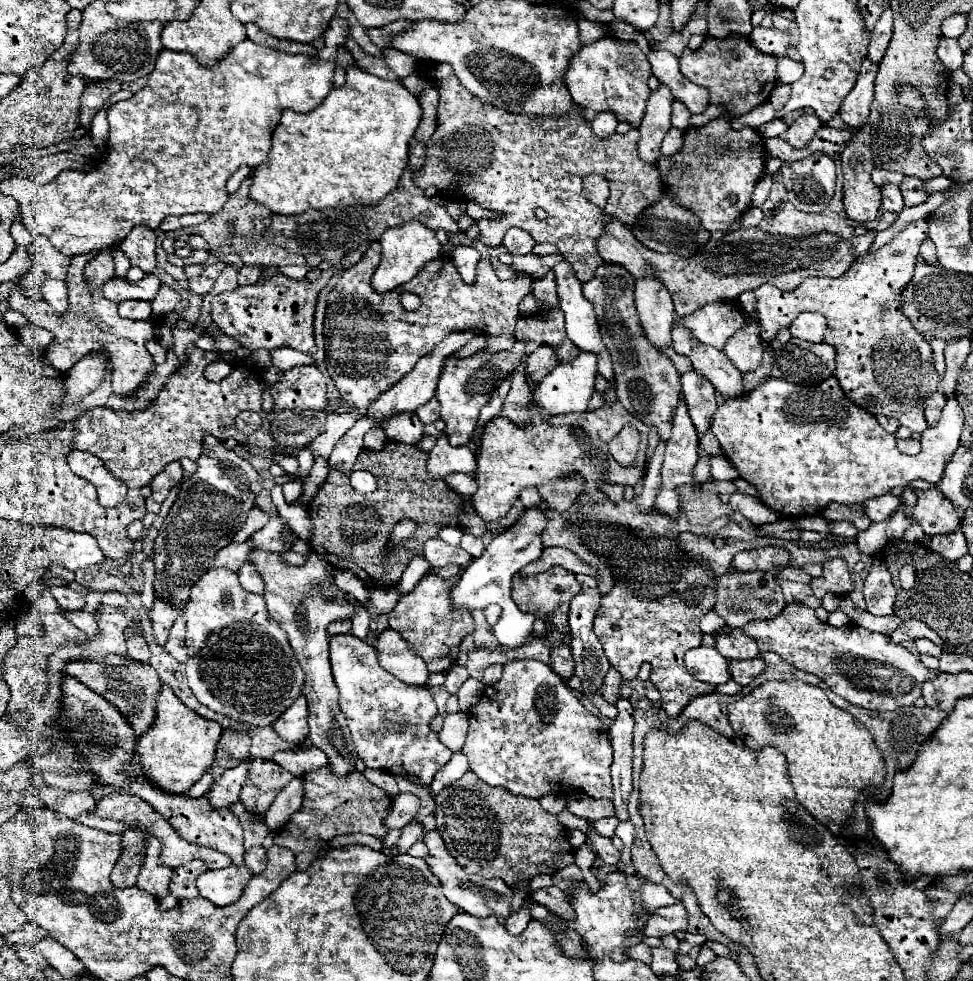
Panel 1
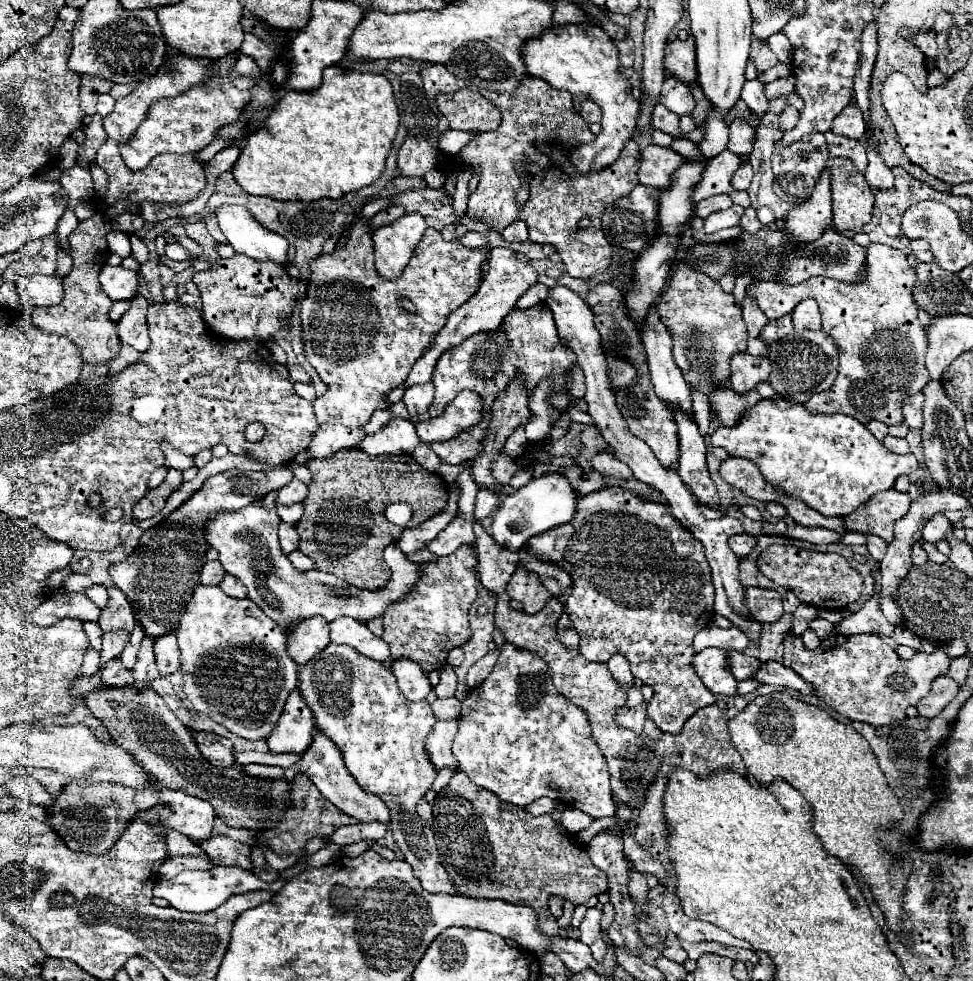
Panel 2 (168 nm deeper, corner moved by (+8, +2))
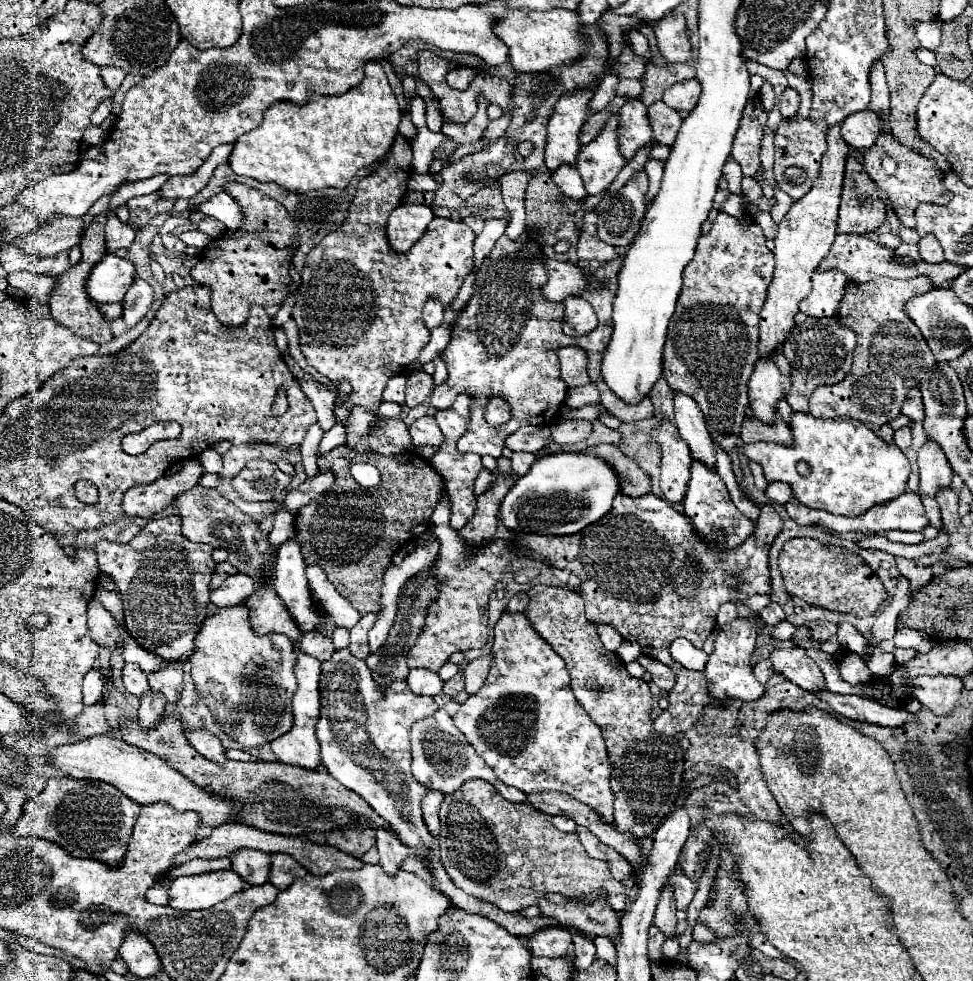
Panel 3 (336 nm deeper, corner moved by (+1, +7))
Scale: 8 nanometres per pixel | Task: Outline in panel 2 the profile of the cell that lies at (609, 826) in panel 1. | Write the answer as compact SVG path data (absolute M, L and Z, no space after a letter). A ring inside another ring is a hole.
M565 808L563 816L561 816L561 824L565 826L565 830L567 830L569 834L581 832L583 828L591 826L591 822L593 822L591 816L587 816L587 814L583 814L583 812L575 810L575 808Z

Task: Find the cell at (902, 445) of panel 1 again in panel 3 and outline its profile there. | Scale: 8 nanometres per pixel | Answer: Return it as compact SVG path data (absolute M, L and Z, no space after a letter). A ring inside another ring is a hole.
M902 427L898 431L894 431L894 445L900 447L902 451L910 449L910 443L912 443L912 435L910 435L910 427Z

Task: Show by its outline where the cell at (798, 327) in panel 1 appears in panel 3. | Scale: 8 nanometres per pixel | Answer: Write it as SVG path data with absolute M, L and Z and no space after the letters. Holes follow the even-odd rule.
M824 271L812 275L812 291L800 301L800 311L808 317L834 317L848 277L840 271Z

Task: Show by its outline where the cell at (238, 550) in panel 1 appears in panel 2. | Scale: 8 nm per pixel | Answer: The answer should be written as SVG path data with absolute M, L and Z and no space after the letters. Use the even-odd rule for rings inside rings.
M213 560L213 562L205 562L201 576L203 576L201 582L203 582L205 586L217 586L217 584L223 580L225 570L223 570L223 566L219 564L219 560Z

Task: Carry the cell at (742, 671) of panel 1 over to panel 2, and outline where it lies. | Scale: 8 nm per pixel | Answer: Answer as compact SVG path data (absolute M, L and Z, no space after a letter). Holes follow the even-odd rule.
M769 660L769 662L763 662L761 668L759 668L759 674L755 674L755 678L763 684L775 684L775 686L785 686L785 688L791 688L791 690L797 690L801 694L807 694L807 696L817 696L815 688L805 682L799 674L791 672L791 668L785 668L783 664L775 662L775 660Z

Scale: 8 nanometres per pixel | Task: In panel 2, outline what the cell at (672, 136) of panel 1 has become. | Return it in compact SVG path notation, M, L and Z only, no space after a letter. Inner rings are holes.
M649 144L641 152L641 160L639 160L639 170L637 170L639 184L665 188L667 182L671 182L671 174L681 166L681 162L685 162L685 158L673 152L671 148Z

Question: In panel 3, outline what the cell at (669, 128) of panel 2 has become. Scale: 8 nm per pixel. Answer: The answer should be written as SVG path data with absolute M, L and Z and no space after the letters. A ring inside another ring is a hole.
M656 101L648 107L654 139L664 145L672 145L678 137L678 129L682 125L682 117L678 111L670 109L664 101Z

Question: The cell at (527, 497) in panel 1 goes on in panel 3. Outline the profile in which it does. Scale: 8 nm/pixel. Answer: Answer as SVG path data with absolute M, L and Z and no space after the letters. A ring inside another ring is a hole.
M514 453L514 455L510 457L510 461L512 461L512 471L514 471L514 475L524 477L524 475L530 471L532 463L536 461L536 455L534 455L534 453Z

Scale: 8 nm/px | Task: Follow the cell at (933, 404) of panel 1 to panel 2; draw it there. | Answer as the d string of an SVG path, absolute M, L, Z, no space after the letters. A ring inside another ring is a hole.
M917 392L911 398L907 398L905 406L903 406L903 422L909 428L921 428L923 426L923 394Z

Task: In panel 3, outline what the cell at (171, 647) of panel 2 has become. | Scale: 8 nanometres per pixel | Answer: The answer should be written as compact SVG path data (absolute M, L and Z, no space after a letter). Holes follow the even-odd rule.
M166 661L166 667L154 671L148 675L150 687L156 691L162 691L166 695L168 703L174 703L182 691L182 675L184 675L184 663L182 661Z

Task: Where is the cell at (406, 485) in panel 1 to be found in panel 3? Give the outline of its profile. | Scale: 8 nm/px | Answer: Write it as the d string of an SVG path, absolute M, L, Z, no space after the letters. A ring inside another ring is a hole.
M336 447L330 453L322 455L318 459L318 469L326 471L330 469L334 473L332 487L322 493L318 499L304 505L296 515L296 531L298 541L302 547L302 557L306 563L320 563L324 571L328 573L328 579L334 583L334 587L354 605L354 609L360 615L366 613L378 613L382 607L382 585L384 585L384 571L390 565L390 559L396 549L400 549L406 541L410 541L414 535L420 535L430 527L430 517L438 505L438 501L444 495L444 479L442 475L416 451L404 451L398 455L380 455L376 451L358 453L350 447ZM352 463L370 463L380 473L382 479L374 489L360 487L354 477L350 475Z

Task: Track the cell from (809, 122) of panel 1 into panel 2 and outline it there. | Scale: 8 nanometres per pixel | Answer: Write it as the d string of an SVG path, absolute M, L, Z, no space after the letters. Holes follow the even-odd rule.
M785 106L783 108L783 112L781 112L781 116L779 116L779 130L783 130L783 132L787 132L787 130L791 130L793 126L795 126L795 122L799 120L799 112L793 108L793 106Z

